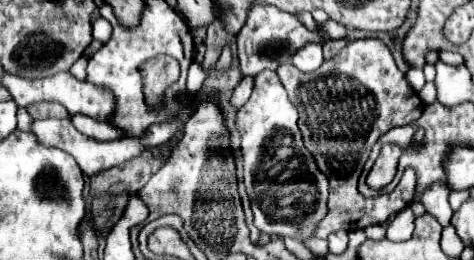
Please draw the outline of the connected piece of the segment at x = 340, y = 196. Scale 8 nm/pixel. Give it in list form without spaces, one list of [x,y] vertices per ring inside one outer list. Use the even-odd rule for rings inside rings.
[[[376,38],[354,40],[332,60],[326,60],[316,72],[294,72],[292,64],[282,64],[278,76],[288,90],[290,102],[298,108],[298,128],[310,154],[316,158],[320,170],[326,170],[336,180],[330,182],[328,214],[316,228],[316,238],[328,238],[336,230],[362,230],[372,224],[384,224],[390,216],[409,207],[416,196],[415,170],[406,168],[399,182],[398,191],[364,198],[358,192],[358,178],[370,154],[370,146],[394,126],[412,124],[420,118],[424,104],[412,90],[404,74],[398,70],[392,52]],[[356,122],[356,124],[354,124]],[[370,144],[370,146],[368,146]]]

